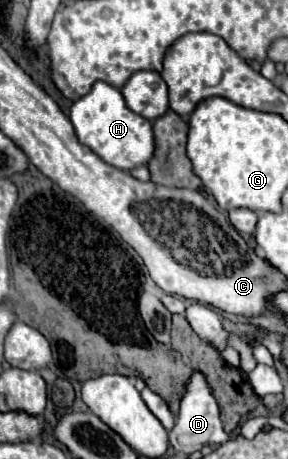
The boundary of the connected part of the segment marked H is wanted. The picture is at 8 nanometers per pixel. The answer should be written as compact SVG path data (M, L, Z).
M97 81L89 95L73 103L69 117L79 141L87 145L93 153L97 153L105 163L117 169L131 171L135 167L147 165L149 157L153 157L153 123L133 113L125 105L119 89L111 87L109 83Z

